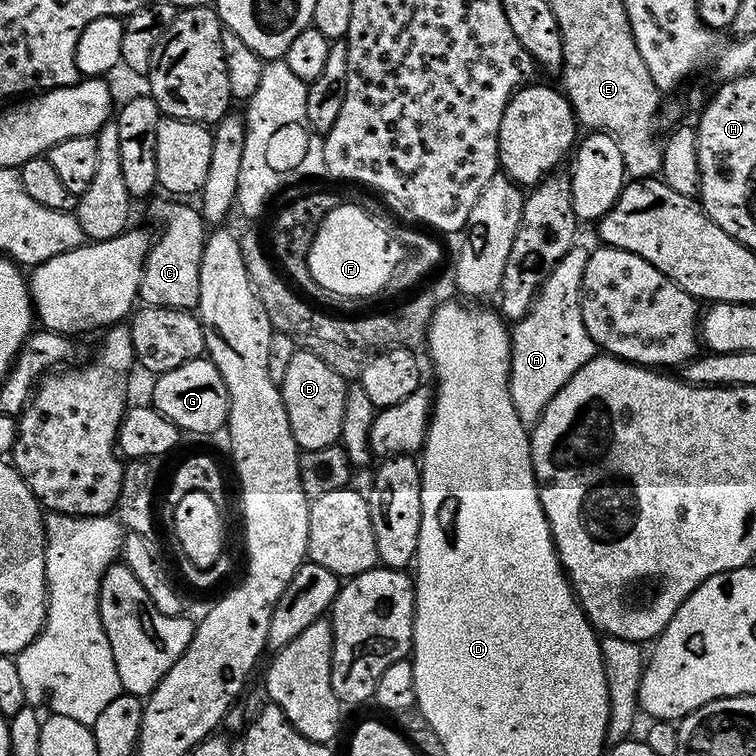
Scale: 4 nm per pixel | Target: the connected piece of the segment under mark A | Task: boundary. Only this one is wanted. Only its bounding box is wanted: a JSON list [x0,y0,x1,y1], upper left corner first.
[508,246,598,426]

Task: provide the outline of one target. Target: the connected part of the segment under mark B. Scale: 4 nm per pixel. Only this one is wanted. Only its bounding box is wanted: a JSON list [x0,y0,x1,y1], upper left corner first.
[278,350,346,452]

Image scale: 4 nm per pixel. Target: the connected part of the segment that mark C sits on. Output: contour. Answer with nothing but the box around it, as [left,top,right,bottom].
[139,202,206,309]

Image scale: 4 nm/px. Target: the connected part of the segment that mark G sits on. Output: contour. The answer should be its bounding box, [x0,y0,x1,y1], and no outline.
[151,358,228,436]

